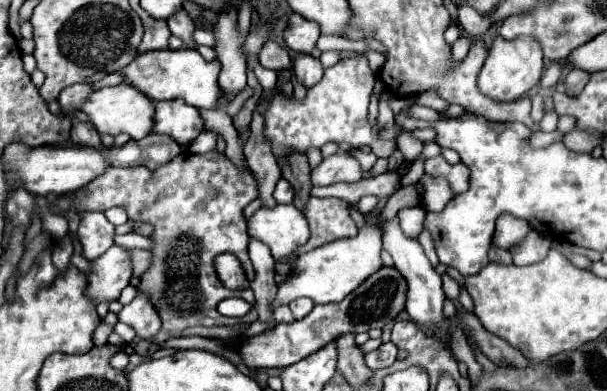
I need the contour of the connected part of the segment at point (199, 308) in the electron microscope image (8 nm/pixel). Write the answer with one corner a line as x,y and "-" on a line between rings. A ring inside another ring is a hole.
218,151
204,155
182,153
154,171
144,165
128,169
110,167
92,183
68,195
72,197
72,205
78,213
82,209
104,211
110,207
124,207
130,219
146,221
154,227
154,233
150,235
154,239
152,265
140,277
136,289
150,295
150,301
162,319
162,329
174,337
178,337
186,327
232,327
240,323
254,323
258,319
254,309
238,319
224,317
216,309
216,305
228,297
240,297
254,305
252,289
226,289
214,269
216,255
234,253
244,265
248,279
254,277
252,261
248,261
248,233
244,217
244,207
258,197
256,177
252,177
250,169
238,169

